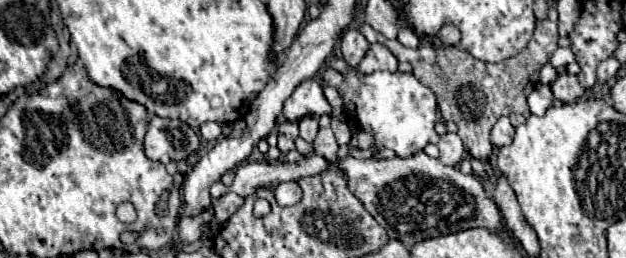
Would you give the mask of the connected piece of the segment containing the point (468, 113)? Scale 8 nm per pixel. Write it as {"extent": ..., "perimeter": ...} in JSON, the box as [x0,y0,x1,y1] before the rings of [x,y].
{"extent":[359,19,559,161],"perimeter":[[[549,19],[537,21],[533,39],[519,55],[491,65],[475,59],[465,49],[457,49],[457,47],[409,49],[409,47],[403,47],[399,41],[385,39],[371,25],[363,25],[359,27],[359,31],[367,37],[369,43],[383,43],[399,57],[399,61],[409,61],[413,65],[413,75],[435,91],[443,117],[451,119],[459,127],[457,135],[463,139],[463,145],[469,151],[469,155],[481,161],[489,159],[493,151],[493,145],[489,141],[489,131],[499,117],[511,115],[511,113],[529,115],[527,95],[535,89],[535,83],[539,83],[539,71],[545,63],[549,63],[559,41],[557,23]]]}

